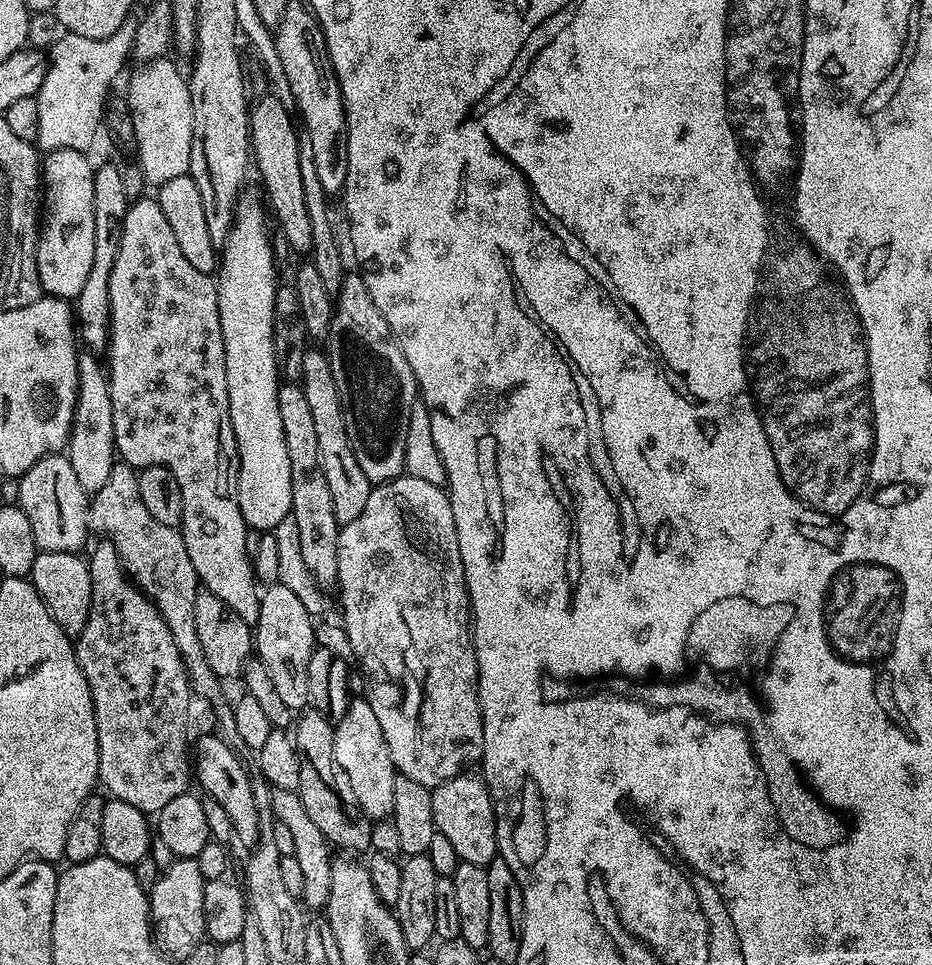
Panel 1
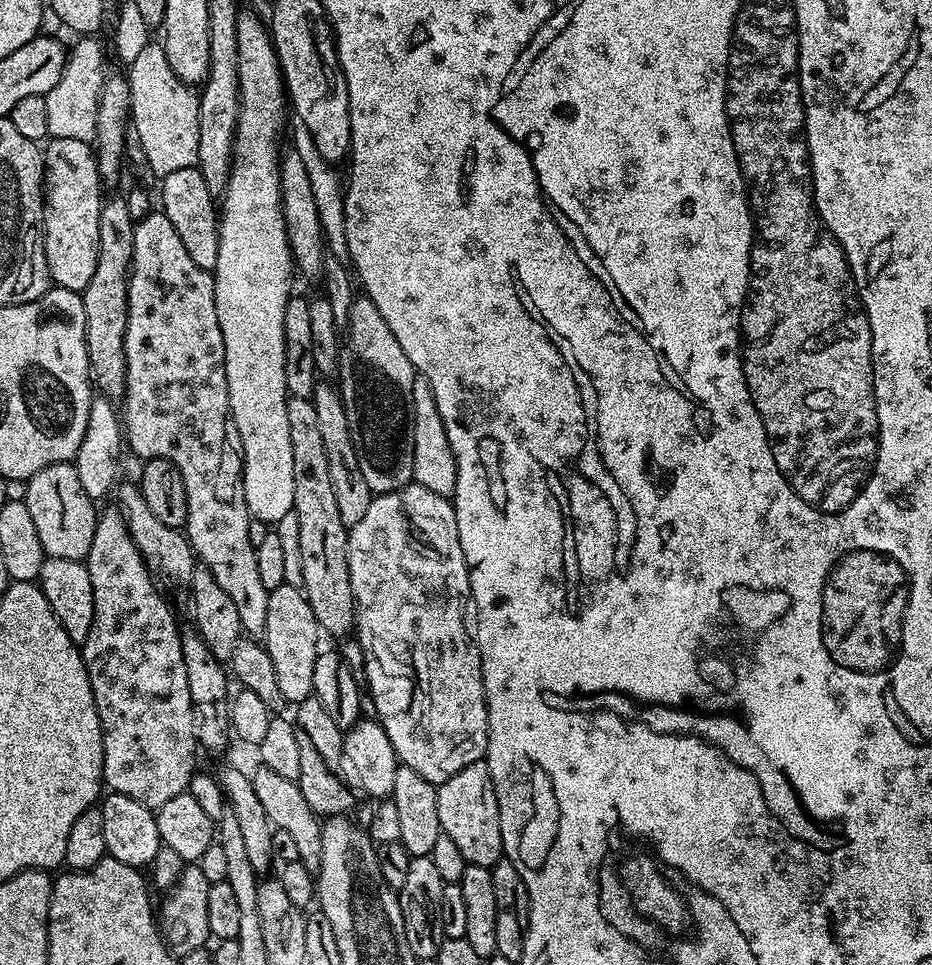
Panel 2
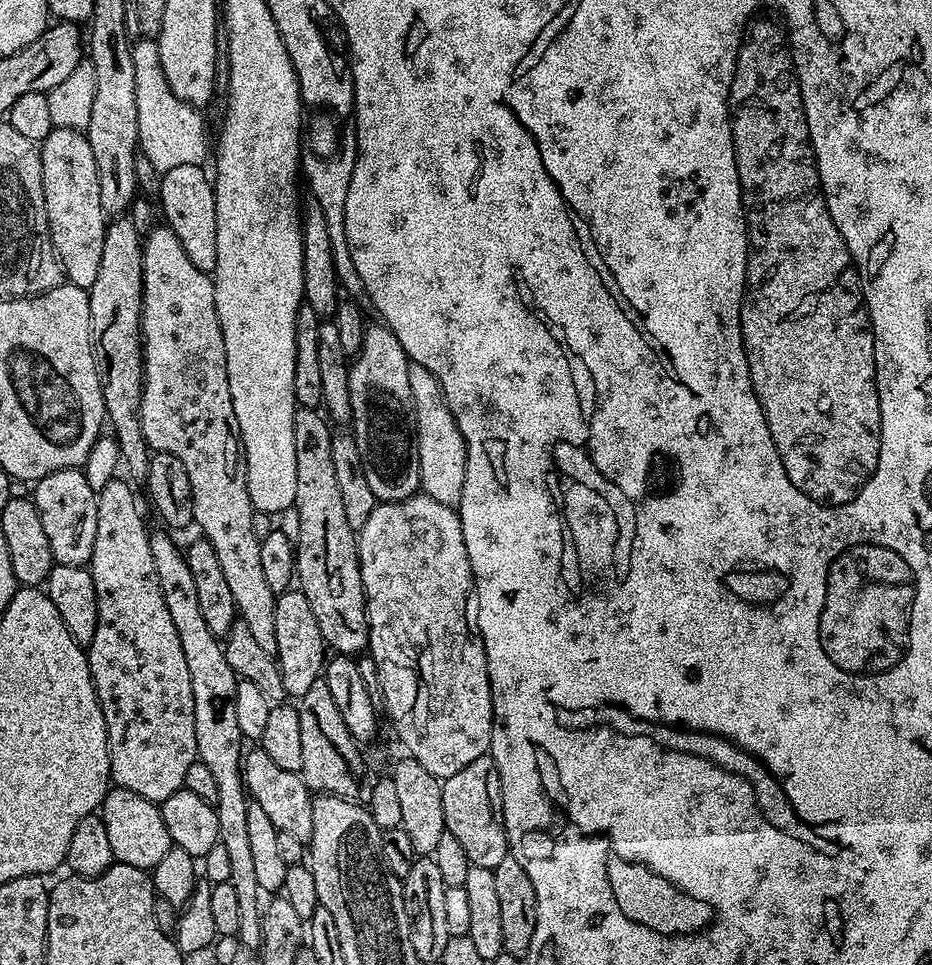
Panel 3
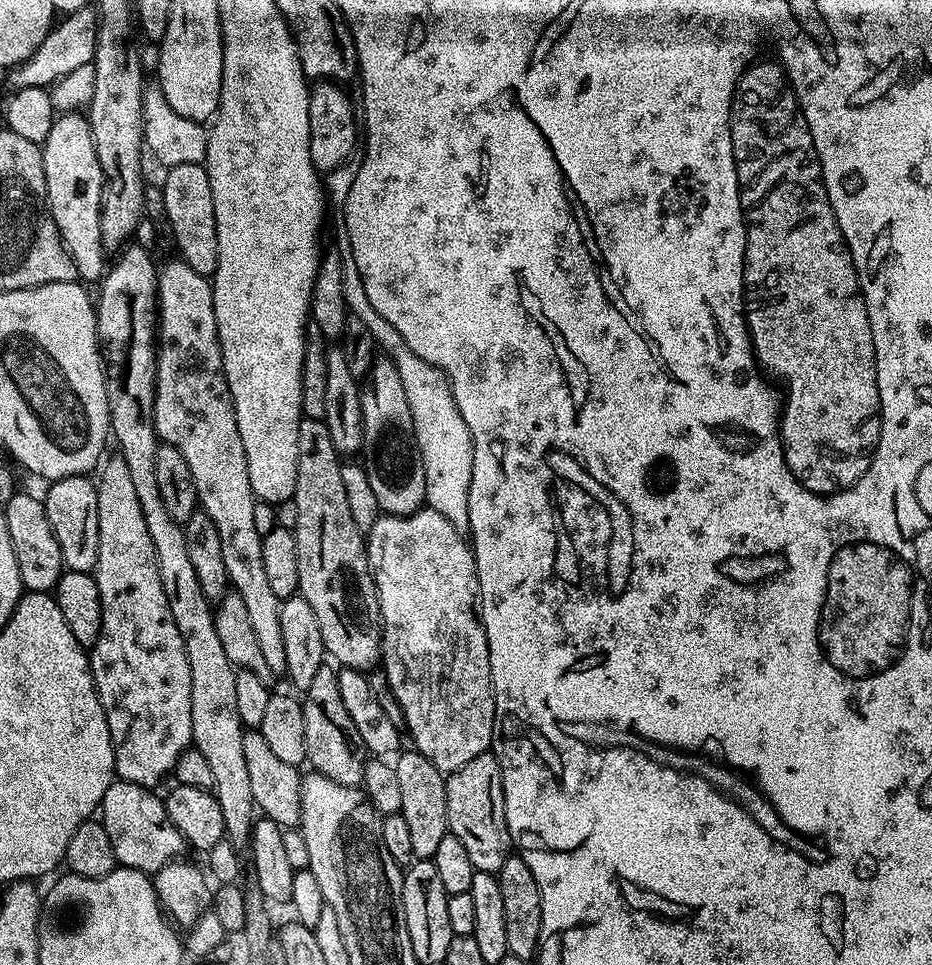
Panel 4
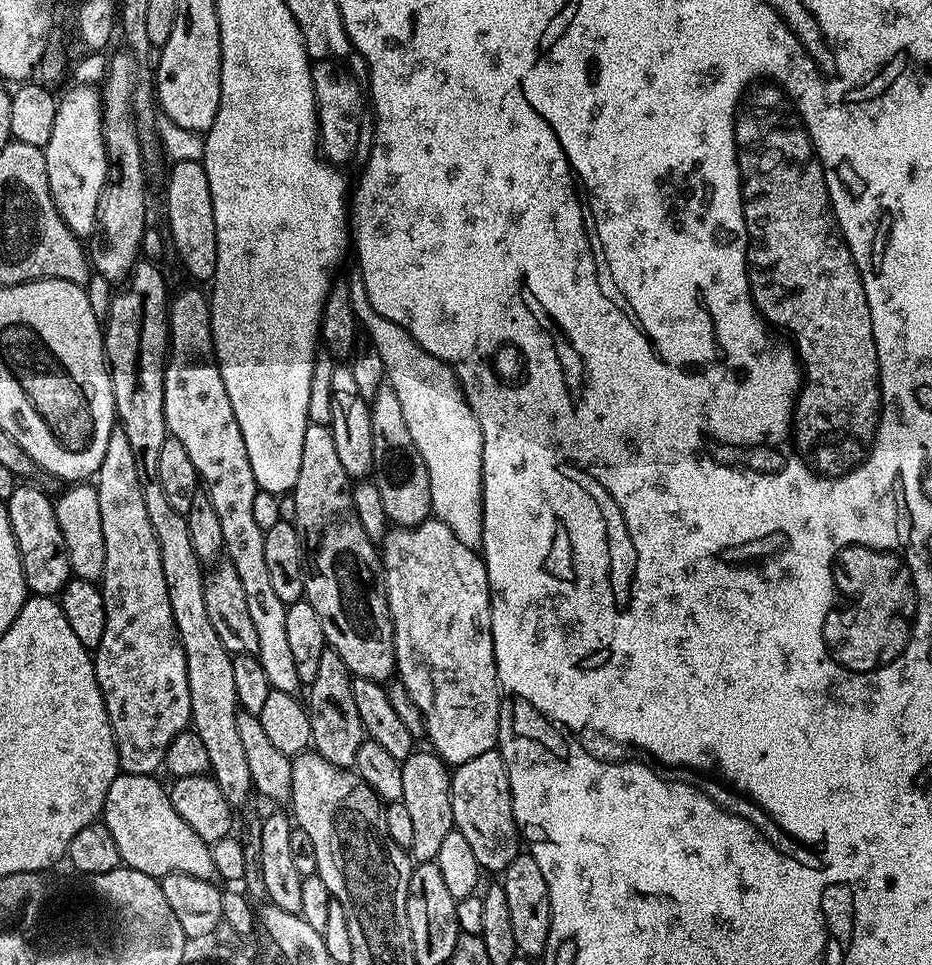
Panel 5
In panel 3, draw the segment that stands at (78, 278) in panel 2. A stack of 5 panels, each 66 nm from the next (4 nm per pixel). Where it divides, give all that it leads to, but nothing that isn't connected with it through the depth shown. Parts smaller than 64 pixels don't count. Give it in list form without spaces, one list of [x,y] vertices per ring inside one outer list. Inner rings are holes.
[[[53,127],[50,135],[39,145],[42,158],[42,186],[44,201],[48,211],[48,232],[52,236],[52,251],[62,269],[62,276],[67,283],[82,289],[92,287],[94,278],[98,278],[98,266],[102,266],[102,242],[106,209],[100,201],[100,175],[94,158],[94,150],[90,150],[90,142],[83,131],[73,128]]]

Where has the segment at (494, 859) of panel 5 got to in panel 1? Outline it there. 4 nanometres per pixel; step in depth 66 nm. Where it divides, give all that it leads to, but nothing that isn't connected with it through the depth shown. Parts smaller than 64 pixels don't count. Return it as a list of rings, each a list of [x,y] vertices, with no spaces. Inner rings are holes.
[[[461,774],[431,789],[436,831],[454,846],[457,861],[487,866],[496,857],[496,815],[488,787],[479,775]]]

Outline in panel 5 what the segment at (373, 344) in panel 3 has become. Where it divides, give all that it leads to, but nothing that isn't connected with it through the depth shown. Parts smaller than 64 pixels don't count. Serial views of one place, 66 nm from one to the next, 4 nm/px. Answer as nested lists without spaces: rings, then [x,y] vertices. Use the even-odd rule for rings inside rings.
[[[383,382],[370,401],[372,417],[372,470],[370,481],[377,487],[382,498],[382,507],[387,519],[401,528],[413,528],[432,516],[430,502],[430,474],[414,438],[410,438],[410,426],[406,426],[406,417],[402,412],[402,402],[392,388],[391,383]]]

